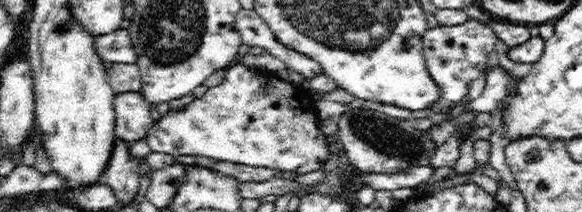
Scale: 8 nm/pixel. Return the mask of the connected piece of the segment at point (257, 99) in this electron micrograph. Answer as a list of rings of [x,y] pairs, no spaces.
[[[231,65],[226,70],[226,75],[215,87],[210,87],[203,94],[202,97],[195,98],[185,109],[180,111],[170,111],[167,115],[161,117],[159,121],[154,121],[153,126],[149,129],[147,133],[146,142],[151,148],[152,152],[157,151],[157,153],[169,153],[169,155],[199,155],[199,157],[211,157],[211,159],[216,159],[217,162],[231,162],[238,163],[243,166],[251,167],[266,167],[267,169],[275,169],[277,171],[291,171],[291,173],[297,173],[297,175],[303,175],[303,173],[311,173],[311,171],[319,171],[319,169],[324,169],[325,161],[329,161],[333,157],[333,153],[329,151],[327,146],[327,136],[325,131],[319,127],[319,118],[315,108],[314,101],[311,95],[308,95],[307,90],[299,89],[300,84],[295,84],[295,87],[291,85],[291,81],[283,81],[279,77],[275,77],[273,74],[273,79],[259,73],[257,69],[249,69],[249,66],[245,65]]]

